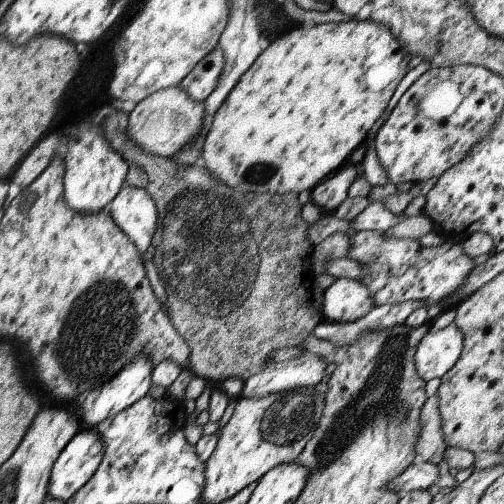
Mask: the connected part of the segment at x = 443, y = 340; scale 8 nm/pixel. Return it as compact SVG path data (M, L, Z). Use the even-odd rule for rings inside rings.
M455 321L437 332L428 331L415 352L417 375L425 380L442 378L460 358L463 334Z

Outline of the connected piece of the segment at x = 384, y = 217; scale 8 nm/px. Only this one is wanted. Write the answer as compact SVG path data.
M370 201L369 205L356 218L351 220L351 227L355 231L377 230L387 231L399 222L410 218L406 213L394 214L380 201Z

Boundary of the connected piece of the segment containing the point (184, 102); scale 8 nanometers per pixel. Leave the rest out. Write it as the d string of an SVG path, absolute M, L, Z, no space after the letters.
M180 84L157 90L141 100L128 118L126 136L142 150L171 159L192 147L203 134L205 101L197 101Z

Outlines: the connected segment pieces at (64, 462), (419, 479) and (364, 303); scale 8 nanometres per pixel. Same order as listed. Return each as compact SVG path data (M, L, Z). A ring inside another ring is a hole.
M96 428L80 429L62 449L51 470L48 496L66 502L92 478L105 453Z
M416 459L402 473L395 476L395 479L387 484L387 488L400 498L413 490L427 490L431 484L438 482L438 471L437 465Z
M340 277L323 292L320 308L323 320L335 323L353 323L373 309L373 300L360 282Z

